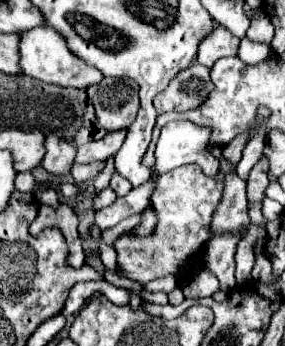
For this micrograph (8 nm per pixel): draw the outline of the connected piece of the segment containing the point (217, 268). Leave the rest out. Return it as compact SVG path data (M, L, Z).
M214 235L206 247L206 267L218 277L224 293L230 293L236 287L234 253L240 239L240 235Z

